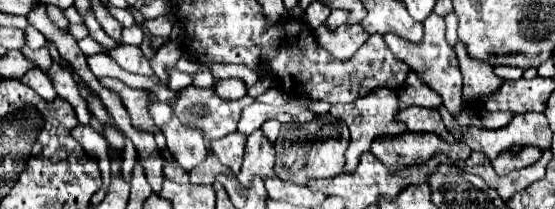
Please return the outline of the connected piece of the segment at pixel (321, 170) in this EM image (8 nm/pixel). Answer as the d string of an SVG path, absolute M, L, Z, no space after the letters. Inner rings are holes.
M332 139L326 143L312 143L312 153L308 153L308 163L296 171L286 169L288 177L280 177L282 181L292 181L296 185L308 185L312 179L328 179L336 177L344 169L344 151L348 147L348 139Z

